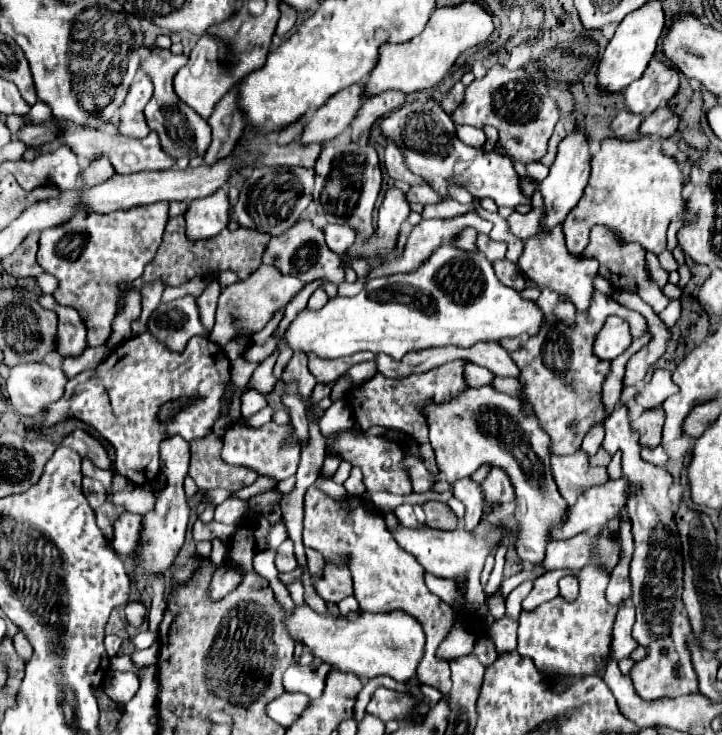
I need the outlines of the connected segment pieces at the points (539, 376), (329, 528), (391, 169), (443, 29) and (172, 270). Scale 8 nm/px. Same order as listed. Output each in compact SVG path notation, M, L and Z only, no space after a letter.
M601 292L593 294L593 306L587 312L577 312L573 324L565 324L561 320L545 322L541 332L527 338L517 352L511 352L513 362L519 366L521 374L517 380L521 382L519 398L529 402L537 412L541 426L547 430L551 438L551 452L553 454L571 454L581 448L581 440L587 430L597 424L605 422L605 410L601 404L601 384L605 372L609 372L609 362L599 360L593 356L593 334L605 324L607 316L619 316L629 324L633 338L639 338L647 332L647 322L639 312L627 310L625 306L617 304L611 296Z
M309 486L305 492L305 516L303 516L303 544L305 548L313 548L321 552L325 558L337 560L339 556L349 556L349 568L353 574L353 596L359 602L359 608L365 612L381 614L381 612L393 612L401 610L415 620L421 622L425 632L425 652L421 658L421 664L417 664L417 678L423 684L435 686L443 694L449 694L451 690L451 678L449 678L449 662L437 660L435 650L449 634L451 626L455 624L453 608L439 600L435 594L429 592L423 580L423 568L417 564L417 560L401 550L397 542L393 540L391 532L385 526L385 520L373 512L367 512L363 506L363 498L349 494L345 502L337 502L317 490L315 486Z
M385 146L385 156L381 162L381 168L393 178L393 180L403 180L407 184L425 184L425 180L421 180L419 176L411 174L405 164L403 164L403 154L397 146Z
M463 2L459 6L435 8L433 16L425 30L405 44L383 44L381 56L365 80L365 98L377 96L387 90L397 90L403 94L411 94L417 90L425 90L443 80L443 76L451 70L455 58L481 42L487 42L493 34L495 26L491 16L477 2Z
M183 216L177 218L169 218L165 232L163 232L163 242L155 254L155 258L147 264L145 272L143 272L143 282L153 282L153 280L163 280L165 286L179 286L187 280L191 280L193 276L201 274L201 272L223 272L223 270L233 270L239 278L247 278L251 272L255 272L261 266L261 256L263 250L267 246L267 242L271 240L271 236L259 234L255 230L245 230L239 228L235 232L221 232L211 240L197 240L191 242L185 236L185 220Z

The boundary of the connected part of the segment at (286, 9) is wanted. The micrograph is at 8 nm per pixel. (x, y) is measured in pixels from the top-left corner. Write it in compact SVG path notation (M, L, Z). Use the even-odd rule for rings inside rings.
M279 2L279 12L281 12L281 16L279 16L279 24L277 24L277 32L275 34L277 36L285 36L295 26L297 12L289 4L285 4L285 2Z

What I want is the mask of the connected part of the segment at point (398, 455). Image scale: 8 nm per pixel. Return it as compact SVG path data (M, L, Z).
M345 430L341 432L341 436L337 438L335 446L331 450L327 450L327 456L331 456L333 452L339 452L343 460L347 460L351 466L359 466L363 470L363 484L367 490L375 492L375 490L387 490L391 494L411 494L411 482L407 472L401 468L401 460L403 460L403 448L387 438L381 436L355 436L353 430Z

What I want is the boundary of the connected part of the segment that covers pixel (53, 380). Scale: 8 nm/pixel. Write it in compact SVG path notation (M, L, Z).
M57 351L49 352L41 362L27 362L21 366L13 366L9 370L7 394L9 394L9 402L19 414L23 416L43 414L45 404L51 404L53 400L59 400L63 396L63 386L67 384L67 378L63 374L62 360Z

